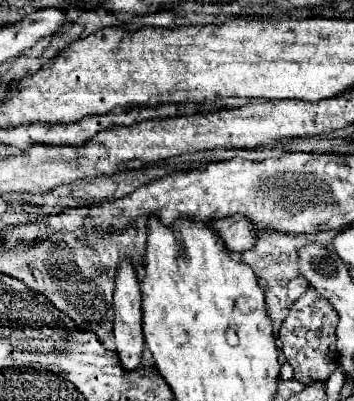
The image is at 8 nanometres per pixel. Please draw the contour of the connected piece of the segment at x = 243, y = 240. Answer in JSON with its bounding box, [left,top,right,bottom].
[213,215,257,253]

